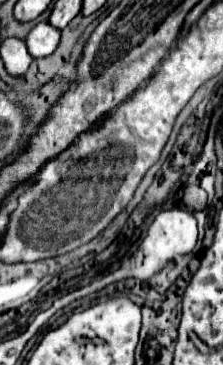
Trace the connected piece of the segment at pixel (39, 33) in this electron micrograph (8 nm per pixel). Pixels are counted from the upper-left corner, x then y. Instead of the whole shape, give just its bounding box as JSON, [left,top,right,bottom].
[26,22,60,58]

